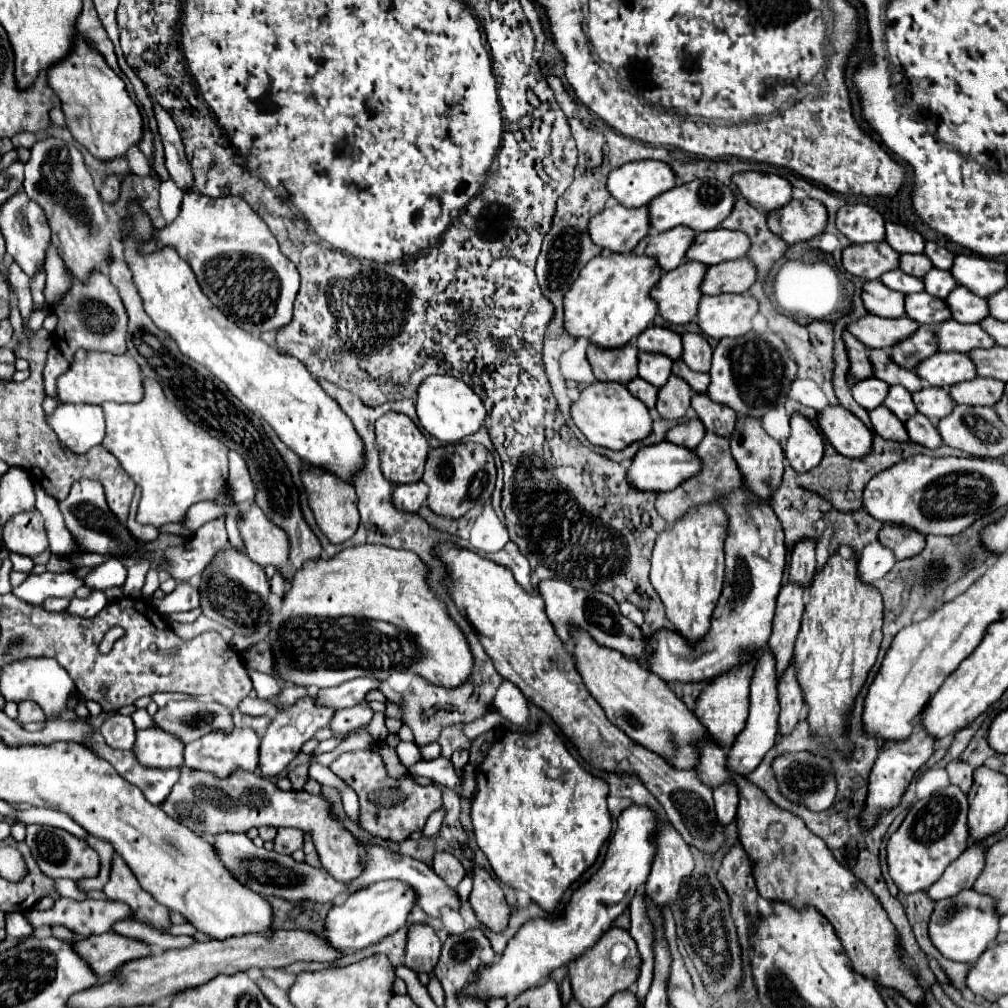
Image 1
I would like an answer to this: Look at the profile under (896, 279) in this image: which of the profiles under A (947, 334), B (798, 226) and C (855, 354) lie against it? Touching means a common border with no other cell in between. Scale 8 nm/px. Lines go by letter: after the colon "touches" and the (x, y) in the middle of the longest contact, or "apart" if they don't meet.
A: apart
B: apart
C: apart

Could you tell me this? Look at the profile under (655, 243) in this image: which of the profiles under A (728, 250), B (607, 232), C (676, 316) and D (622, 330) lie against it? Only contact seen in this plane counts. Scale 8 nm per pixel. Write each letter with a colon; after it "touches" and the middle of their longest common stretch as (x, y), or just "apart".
A: touches (689, 247)
B: touches (641, 239)
C: touches (675, 267)
D: touches (650, 256)

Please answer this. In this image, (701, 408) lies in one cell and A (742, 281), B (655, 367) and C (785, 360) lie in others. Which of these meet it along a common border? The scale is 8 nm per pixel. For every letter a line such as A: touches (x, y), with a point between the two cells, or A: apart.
A: apart
B: apart
C: touches (720, 402)

